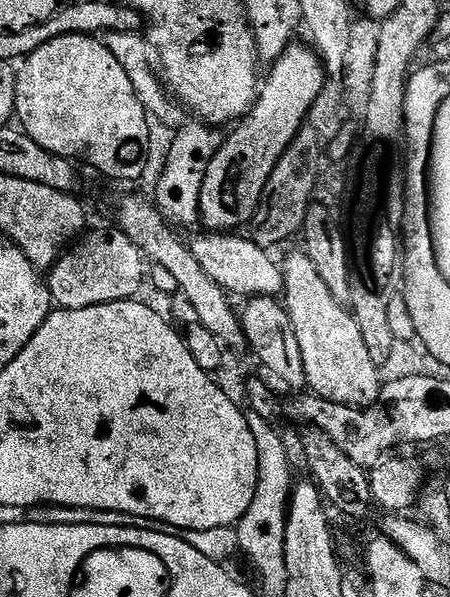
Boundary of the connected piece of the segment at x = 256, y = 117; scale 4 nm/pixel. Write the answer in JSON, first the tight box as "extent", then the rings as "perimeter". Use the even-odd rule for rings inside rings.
{"extent":[200,72,304,231],"perimeter":[[[267,72],[250,112],[237,122],[238,130],[219,144],[218,154],[208,167],[200,218],[207,230],[238,231],[249,226],[269,176],[289,145],[296,141],[290,133],[290,117],[296,117],[296,107],[304,107],[304,99],[288,99],[286,83],[272,83],[272,75]]]}

